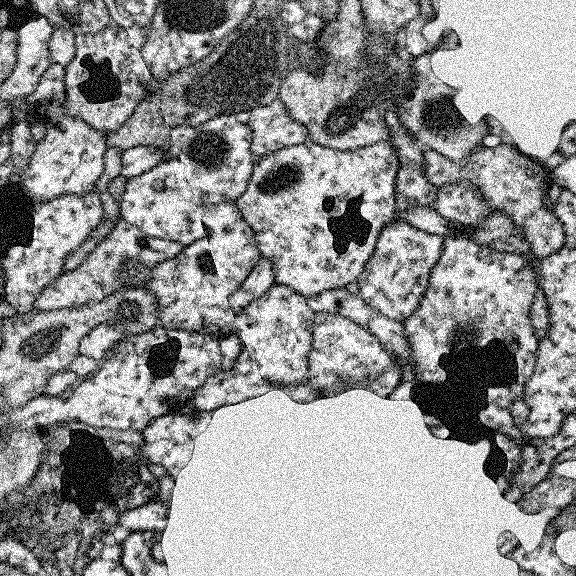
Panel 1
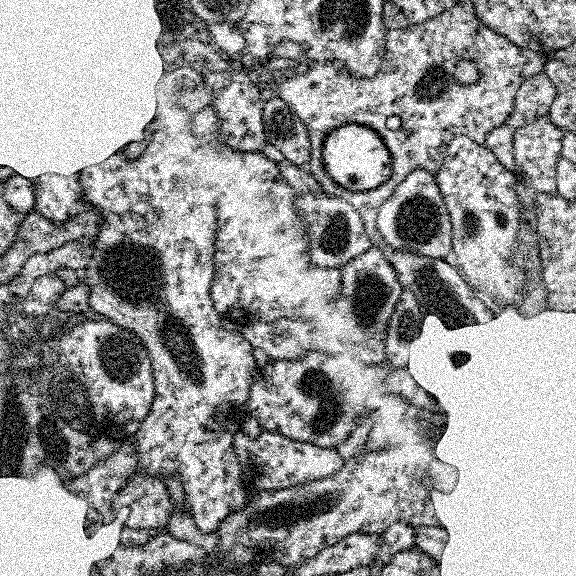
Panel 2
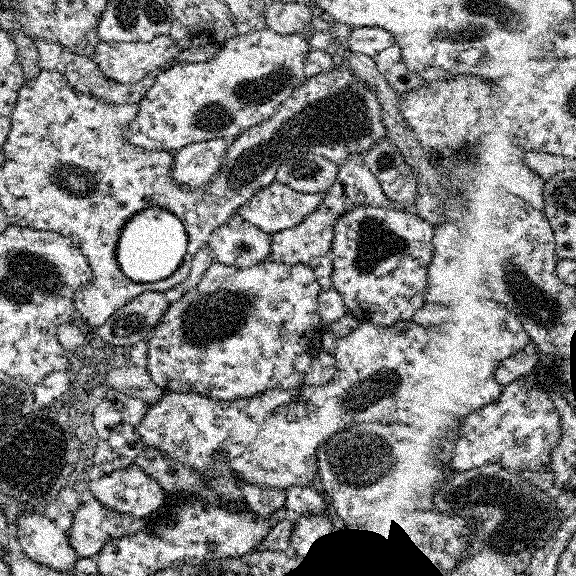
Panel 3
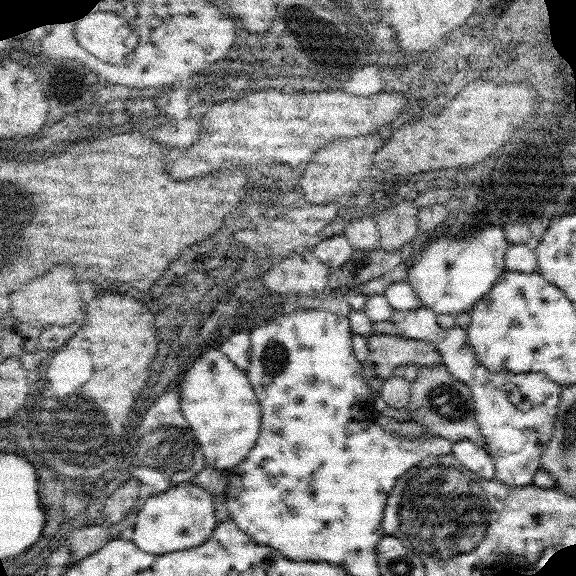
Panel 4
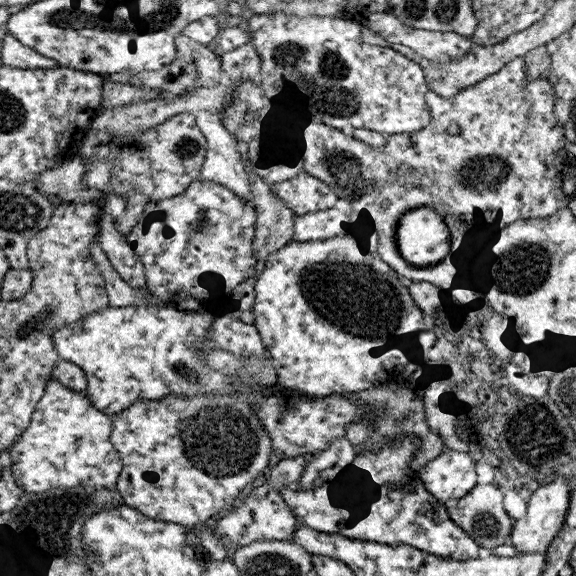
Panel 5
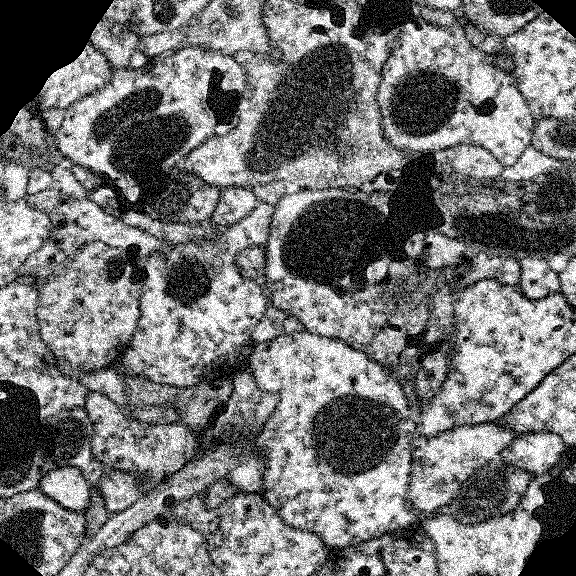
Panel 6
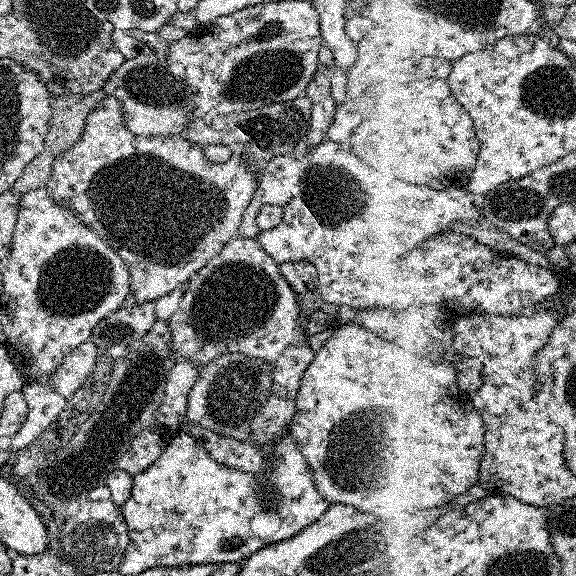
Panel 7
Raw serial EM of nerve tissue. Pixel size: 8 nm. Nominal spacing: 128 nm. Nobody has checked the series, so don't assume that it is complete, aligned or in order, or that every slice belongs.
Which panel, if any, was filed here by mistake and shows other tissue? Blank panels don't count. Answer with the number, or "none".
4

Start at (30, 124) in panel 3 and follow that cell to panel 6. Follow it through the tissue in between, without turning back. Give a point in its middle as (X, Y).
(312, 120)

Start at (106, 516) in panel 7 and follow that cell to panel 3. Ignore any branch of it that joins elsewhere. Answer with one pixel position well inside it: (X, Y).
(93, 526)

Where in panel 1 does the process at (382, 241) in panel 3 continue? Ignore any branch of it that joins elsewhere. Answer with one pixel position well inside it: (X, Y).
(392, 281)

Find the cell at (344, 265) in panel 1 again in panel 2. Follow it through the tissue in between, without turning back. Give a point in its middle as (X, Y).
(369, 290)

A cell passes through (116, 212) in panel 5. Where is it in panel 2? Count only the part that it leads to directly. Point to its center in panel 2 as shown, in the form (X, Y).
(269, 461)

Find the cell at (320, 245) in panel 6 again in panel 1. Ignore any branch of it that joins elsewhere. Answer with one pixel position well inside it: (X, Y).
(270, 340)

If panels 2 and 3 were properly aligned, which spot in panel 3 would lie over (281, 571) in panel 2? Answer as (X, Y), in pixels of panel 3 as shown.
(566, 251)

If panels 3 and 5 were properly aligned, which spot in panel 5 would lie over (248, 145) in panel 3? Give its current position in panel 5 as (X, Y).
(323, 134)

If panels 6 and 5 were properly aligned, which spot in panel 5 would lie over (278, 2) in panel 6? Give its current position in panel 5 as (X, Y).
(496, 92)

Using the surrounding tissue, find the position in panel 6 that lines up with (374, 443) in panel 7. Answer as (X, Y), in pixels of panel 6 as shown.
(343, 428)

